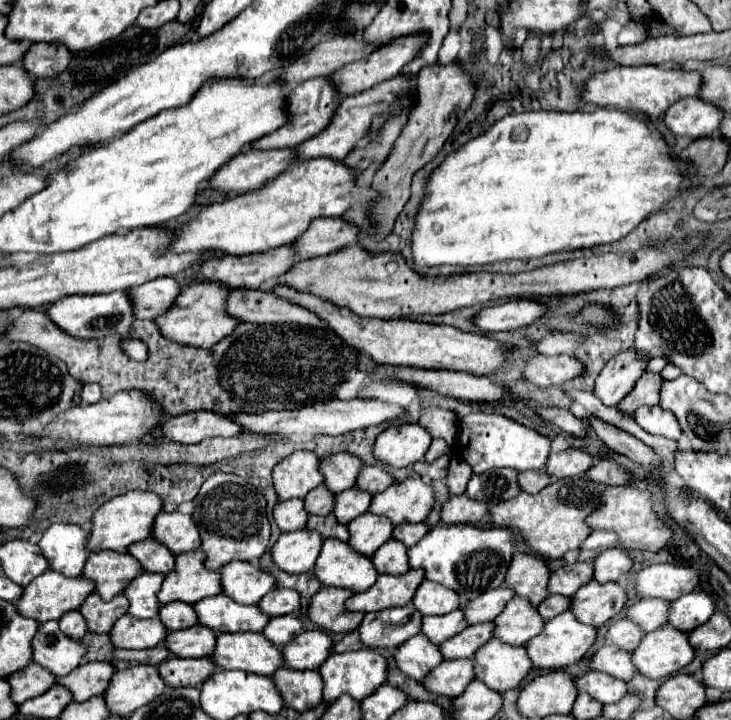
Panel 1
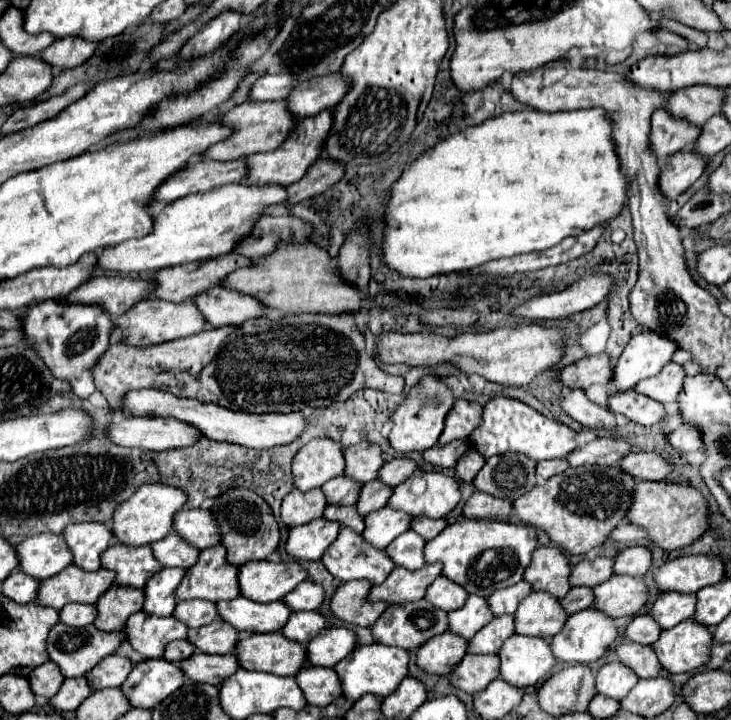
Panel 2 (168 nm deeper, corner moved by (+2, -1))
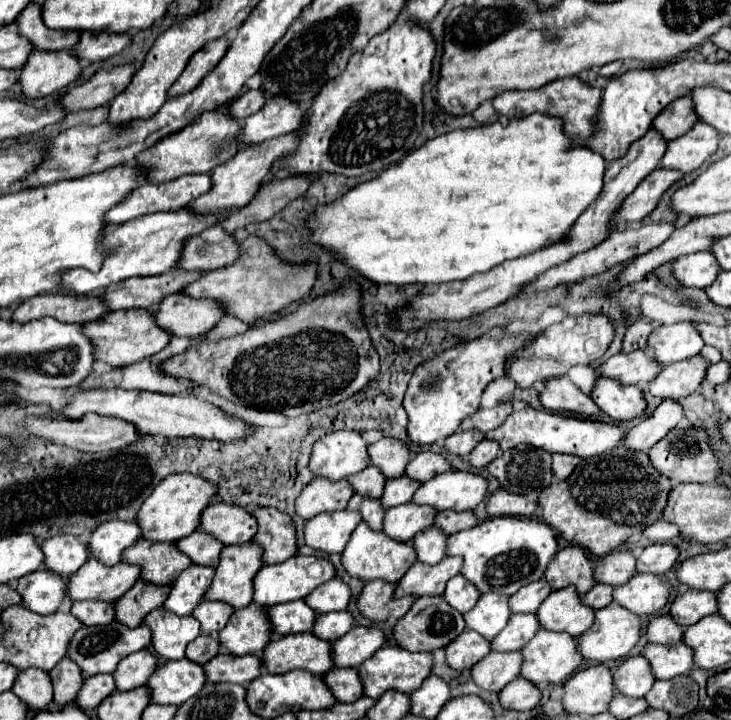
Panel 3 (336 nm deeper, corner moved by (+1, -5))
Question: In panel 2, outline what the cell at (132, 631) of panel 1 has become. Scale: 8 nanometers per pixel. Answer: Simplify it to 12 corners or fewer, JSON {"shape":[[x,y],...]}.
{"shape":[[134,613],[126,623],[132,647],[162,657],[170,641],[186,639],[176,617]]}

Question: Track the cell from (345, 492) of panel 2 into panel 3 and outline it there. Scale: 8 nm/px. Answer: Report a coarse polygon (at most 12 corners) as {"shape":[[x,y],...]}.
{"shape":[[377,467],[349,475],[357,495],[379,499],[385,477]]}

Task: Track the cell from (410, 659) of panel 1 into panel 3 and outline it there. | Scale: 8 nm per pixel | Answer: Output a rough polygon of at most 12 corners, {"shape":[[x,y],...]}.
{"shape":[[465,629],[445,647],[451,669],[471,669],[489,653],[489,641]]}

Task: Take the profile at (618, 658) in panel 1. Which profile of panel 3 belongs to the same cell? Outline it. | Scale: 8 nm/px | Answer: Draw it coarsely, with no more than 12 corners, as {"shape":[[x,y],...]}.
{"shape":[[683,643],[647,645],[655,679],[693,669],[693,651]]}

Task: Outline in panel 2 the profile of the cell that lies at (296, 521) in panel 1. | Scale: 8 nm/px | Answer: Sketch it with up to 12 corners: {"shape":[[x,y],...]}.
{"shape":[[322,489],[290,491],[280,507],[288,527],[322,517]]}

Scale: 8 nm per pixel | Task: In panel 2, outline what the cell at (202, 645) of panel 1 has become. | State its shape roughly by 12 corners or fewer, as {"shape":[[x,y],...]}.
{"shape":[[222,619],[200,627],[192,643],[202,653],[236,651],[236,627]]}

